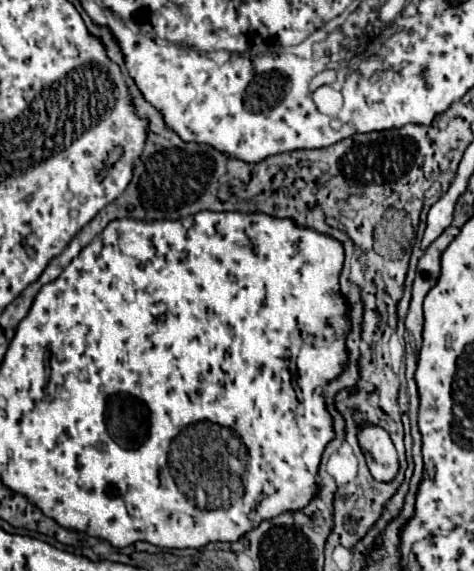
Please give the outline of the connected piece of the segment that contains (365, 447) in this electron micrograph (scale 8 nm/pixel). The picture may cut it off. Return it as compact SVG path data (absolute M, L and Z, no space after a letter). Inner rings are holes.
M360 423L358 445L366 457L372 477L376 481L392 481L398 471L398 459L390 435L378 425Z

